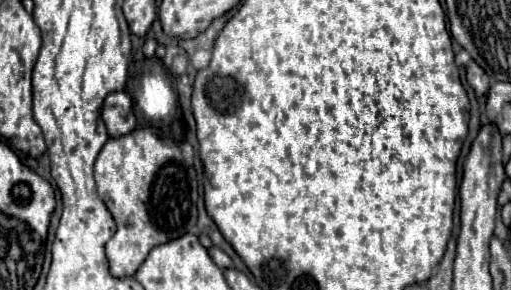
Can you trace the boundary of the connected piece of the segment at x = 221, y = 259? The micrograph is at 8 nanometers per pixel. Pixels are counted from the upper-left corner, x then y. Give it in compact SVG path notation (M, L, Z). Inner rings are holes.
M211 247L211 249L209 249L209 255L211 255L211 259L213 259L221 269L231 267L231 259L229 259L229 255L223 253L219 247Z

